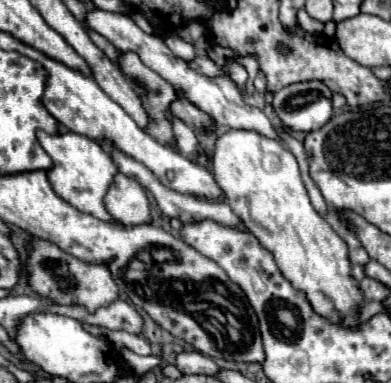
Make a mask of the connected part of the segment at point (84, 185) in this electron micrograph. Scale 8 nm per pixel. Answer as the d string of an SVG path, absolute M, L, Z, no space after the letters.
M36 130L36 138L40 142L40 146L46 150L46 154L52 158L52 168L46 172L54 192L66 200L68 204L72 204L74 208L88 212L92 216L96 216L98 220L104 222L116 222L104 208L104 194L110 188L114 174L118 172L118 168L114 166L114 162L110 160L110 156L88 136L80 136L76 132L56 132L56 134L48 134L44 130Z

